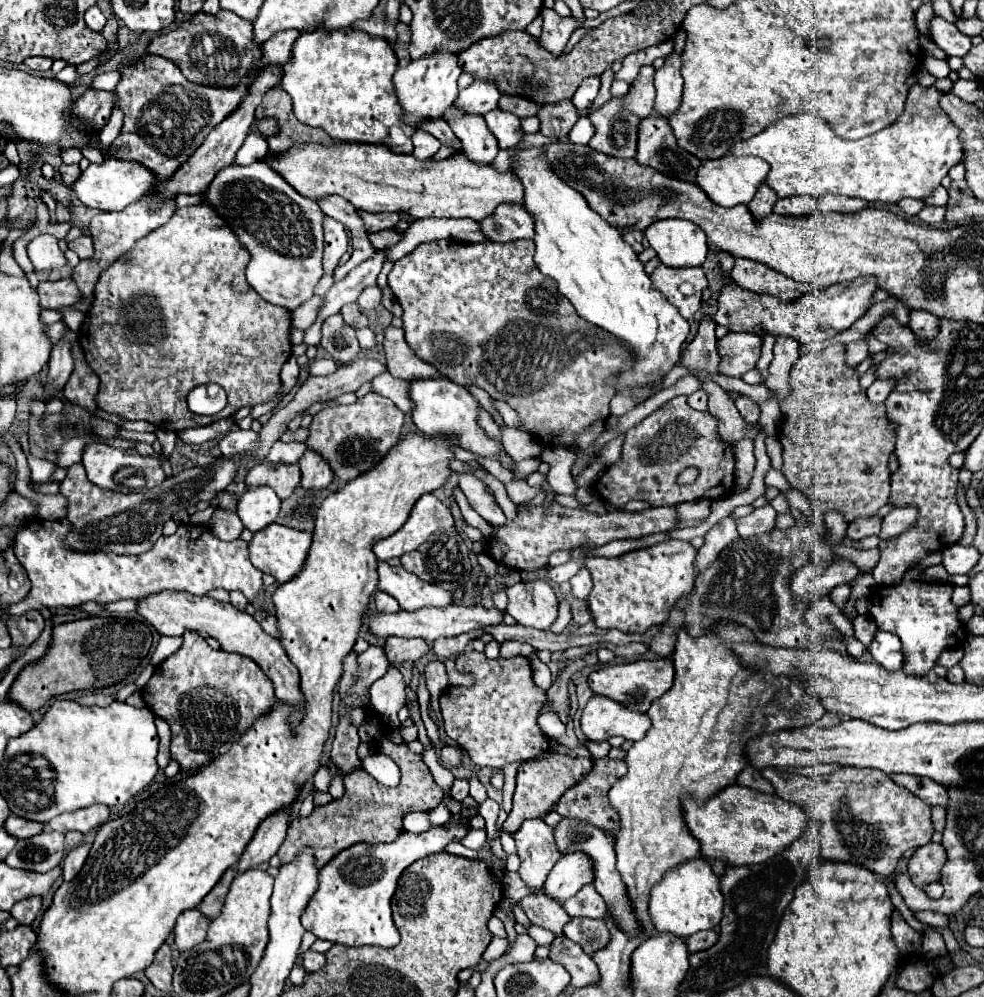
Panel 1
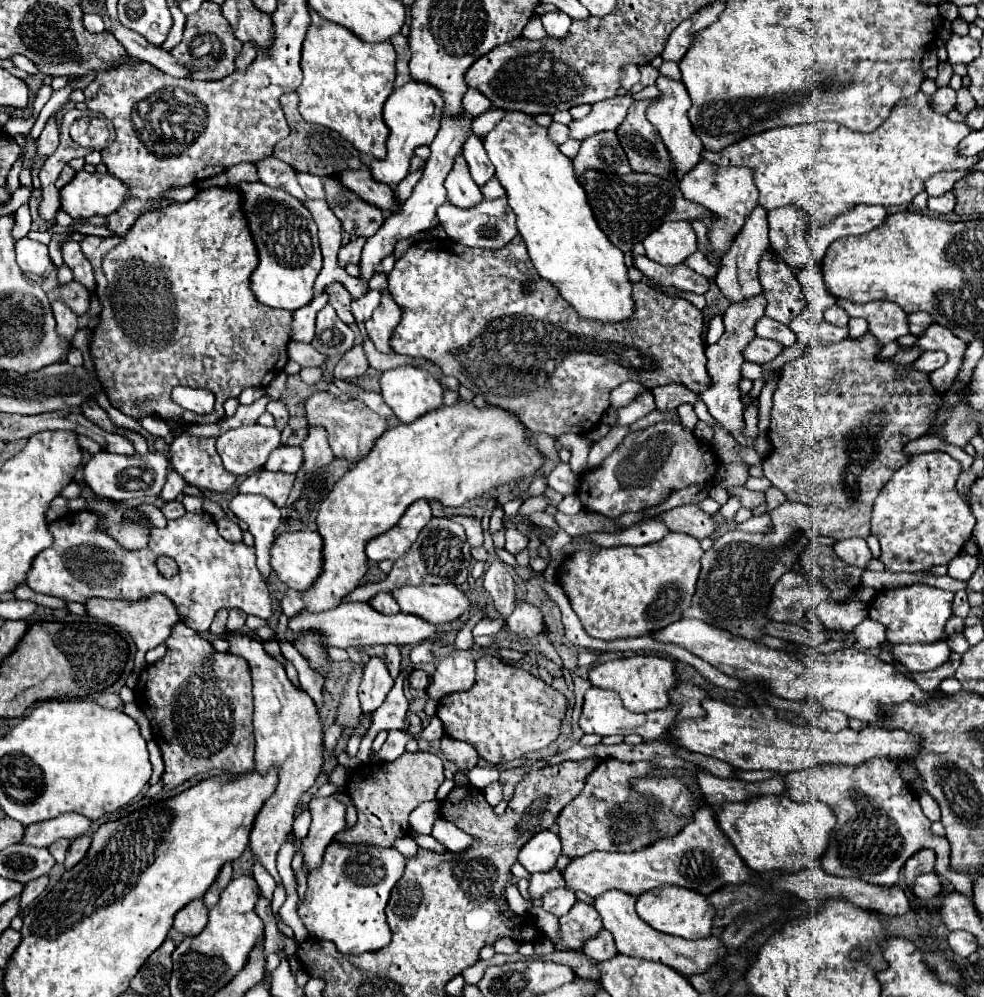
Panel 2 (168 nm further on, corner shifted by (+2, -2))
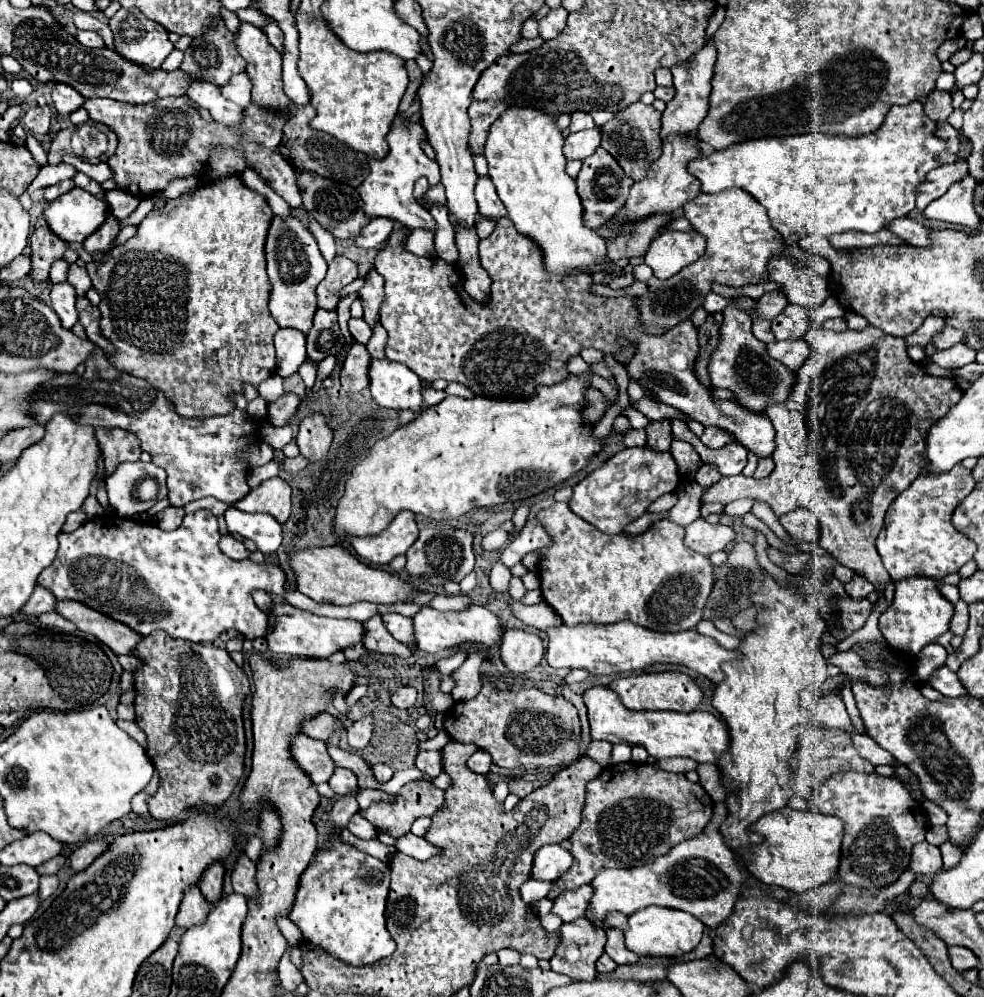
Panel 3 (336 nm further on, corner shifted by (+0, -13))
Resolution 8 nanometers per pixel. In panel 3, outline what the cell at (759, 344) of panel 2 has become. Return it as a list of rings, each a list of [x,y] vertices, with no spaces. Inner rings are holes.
[[[805,337],[797,341],[795,339],[775,341],[775,343],[769,343],[767,349],[773,359],[781,361],[787,367],[795,367],[795,369],[799,369],[805,363],[805,359],[813,353],[813,347],[809,347],[809,341]]]

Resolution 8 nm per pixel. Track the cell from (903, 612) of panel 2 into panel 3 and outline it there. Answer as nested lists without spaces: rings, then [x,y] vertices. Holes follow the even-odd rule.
[[[903,579],[895,581],[895,601],[881,613],[879,629],[889,647],[903,655],[917,655],[925,645],[949,629],[953,617],[953,605],[941,595],[939,583],[933,579]]]

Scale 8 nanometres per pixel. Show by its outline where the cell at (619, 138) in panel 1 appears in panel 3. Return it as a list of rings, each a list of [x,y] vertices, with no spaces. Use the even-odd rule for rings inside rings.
[[[601,147],[593,155],[589,155],[589,159],[583,159],[583,167],[577,179],[579,181],[575,183],[577,183],[577,193],[581,197],[583,211],[585,211],[585,227],[589,229],[607,223],[625,205],[629,189],[633,187],[633,179],[629,179],[619,167],[619,163]]]

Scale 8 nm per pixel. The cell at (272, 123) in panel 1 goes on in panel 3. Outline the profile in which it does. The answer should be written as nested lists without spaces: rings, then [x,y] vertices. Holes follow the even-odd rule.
[[[165,97],[145,105],[129,105],[113,99],[91,99],[83,103],[95,123],[105,123],[119,135],[117,151],[107,163],[113,169],[113,181],[123,191],[143,199],[163,191],[175,177],[185,177],[193,171],[205,173],[209,159],[207,147],[213,143],[225,143],[239,149],[241,141],[255,141],[275,151],[283,137],[283,125],[289,119],[285,115],[265,111],[263,107],[249,105],[241,125],[227,129],[215,121],[203,121],[199,111],[189,107],[187,101],[187,97]]]

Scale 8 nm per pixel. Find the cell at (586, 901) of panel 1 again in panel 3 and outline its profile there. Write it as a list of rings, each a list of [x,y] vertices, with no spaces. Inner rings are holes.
[[[585,917],[563,923],[561,925],[561,943],[551,959],[551,969],[563,975],[569,975],[573,981],[593,981],[597,971],[595,971],[595,961],[603,955],[605,947],[605,931]]]

